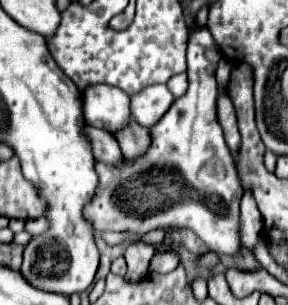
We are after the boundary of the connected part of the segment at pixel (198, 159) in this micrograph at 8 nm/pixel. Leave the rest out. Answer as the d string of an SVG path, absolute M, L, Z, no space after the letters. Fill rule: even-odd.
M193 19L191 27L187 47L187 93L175 99L173 107L151 127L153 147L141 163L129 163L129 159L125 159L121 167L105 167L105 163L97 161L99 185L93 201L85 207L85 217L97 231L133 231L143 235L163 225L189 227L209 251L235 257L241 251L239 203L243 185L217 121L219 89L215 69L221 51L205 25Z

